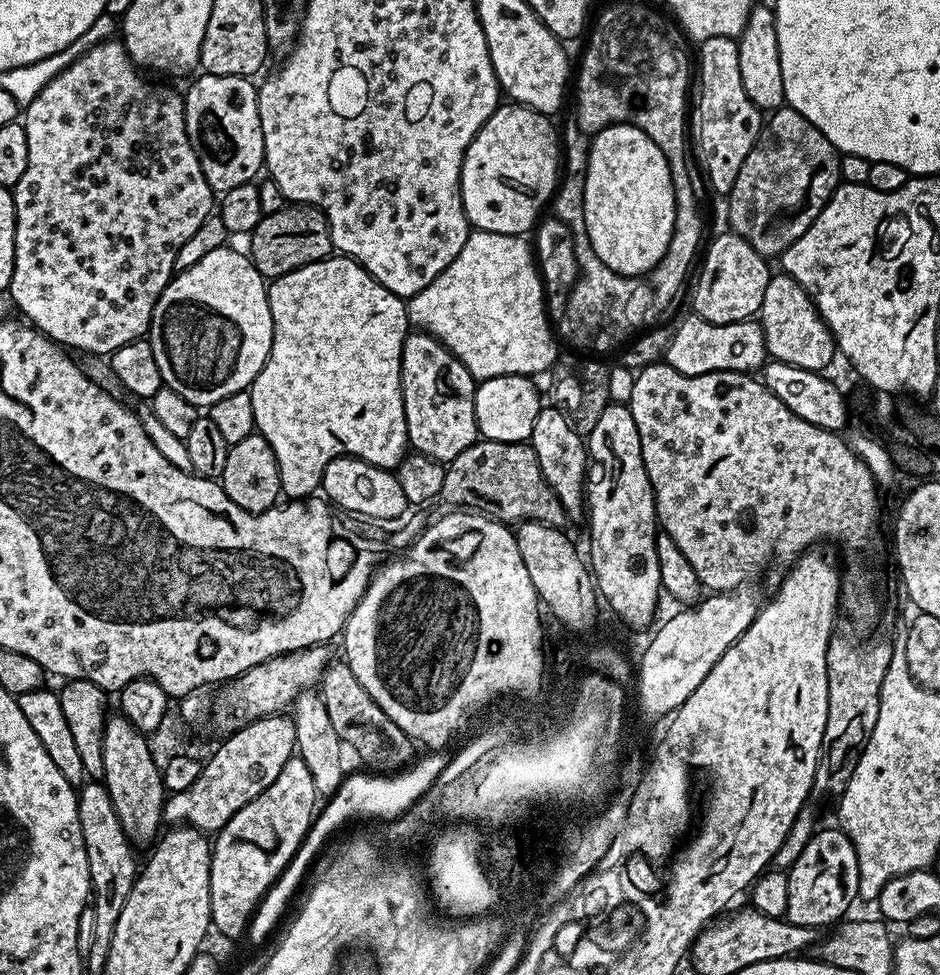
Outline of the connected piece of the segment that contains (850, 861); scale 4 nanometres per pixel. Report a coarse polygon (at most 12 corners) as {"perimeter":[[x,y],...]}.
{"perimeter":[[821,827],[787,869],[788,915],[835,925],[857,903],[858,854]]}

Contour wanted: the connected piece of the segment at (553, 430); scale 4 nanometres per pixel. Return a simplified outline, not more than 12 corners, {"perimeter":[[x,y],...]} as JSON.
{"perimeter":[[544,406],[528,441],[567,517],[584,512],[585,439]]}

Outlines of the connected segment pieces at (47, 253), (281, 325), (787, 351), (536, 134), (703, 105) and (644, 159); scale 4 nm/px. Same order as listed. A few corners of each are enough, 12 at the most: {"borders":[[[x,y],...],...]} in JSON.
{"borders":[[[119,39],[22,112],[15,311],[147,337],[214,212],[183,95]],[[351,256],[268,284],[280,491],[409,451],[408,305]],[[772,275],[758,319],[773,361],[823,373],[838,352],[814,302]],[[504,102],[464,155],[473,229],[524,236],[562,172],[545,113]],[[699,41],[696,156],[727,197],[760,139],[737,41]],[[633,124],[591,137],[584,225],[619,276],[674,234],[666,154]]]}

